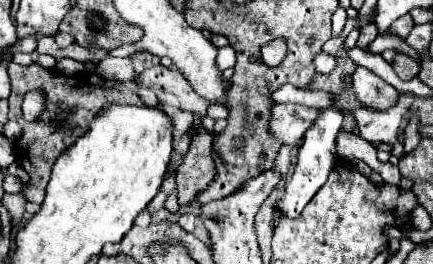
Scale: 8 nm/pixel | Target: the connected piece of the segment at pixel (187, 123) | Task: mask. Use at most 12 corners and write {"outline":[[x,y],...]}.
{"outline":[[158,103],[174,117],[176,135],[194,131],[194,117],[188,111]]}

